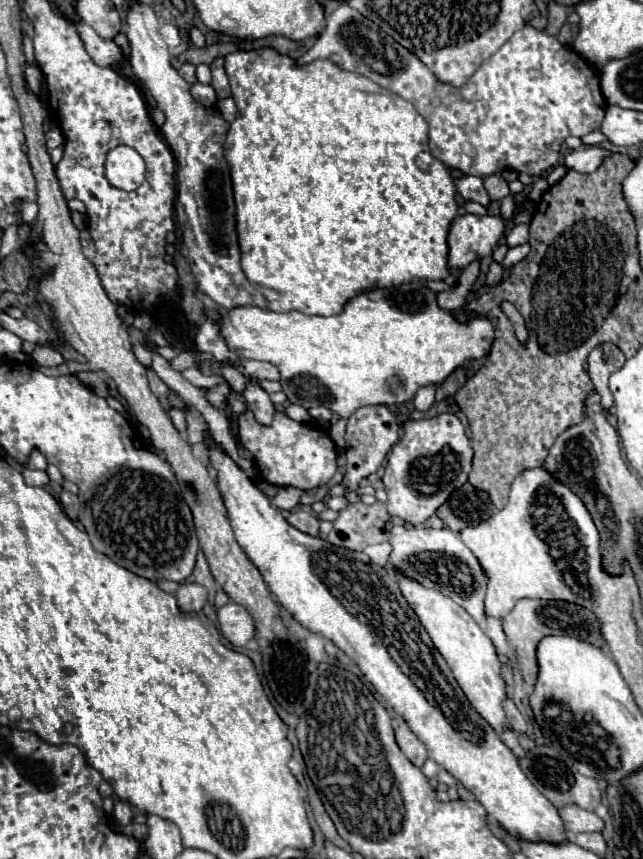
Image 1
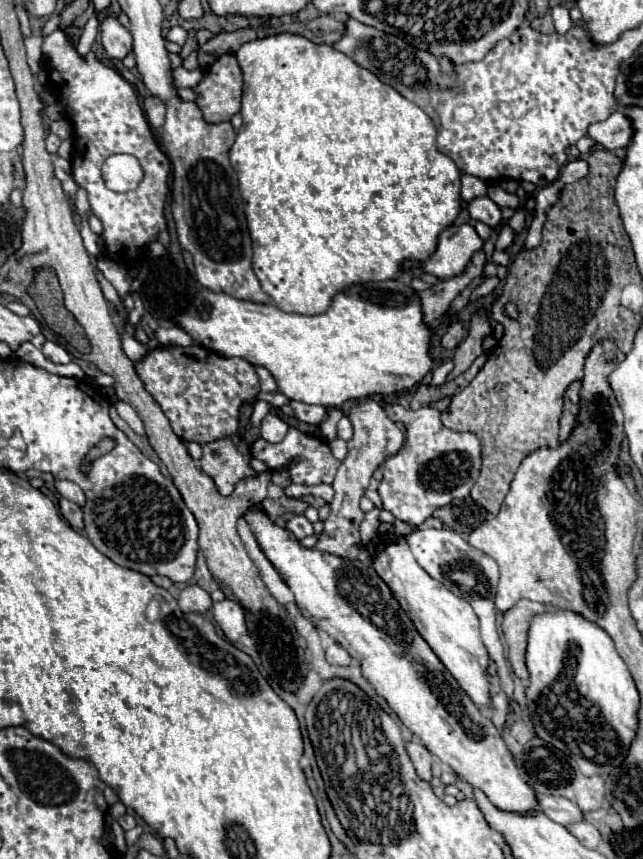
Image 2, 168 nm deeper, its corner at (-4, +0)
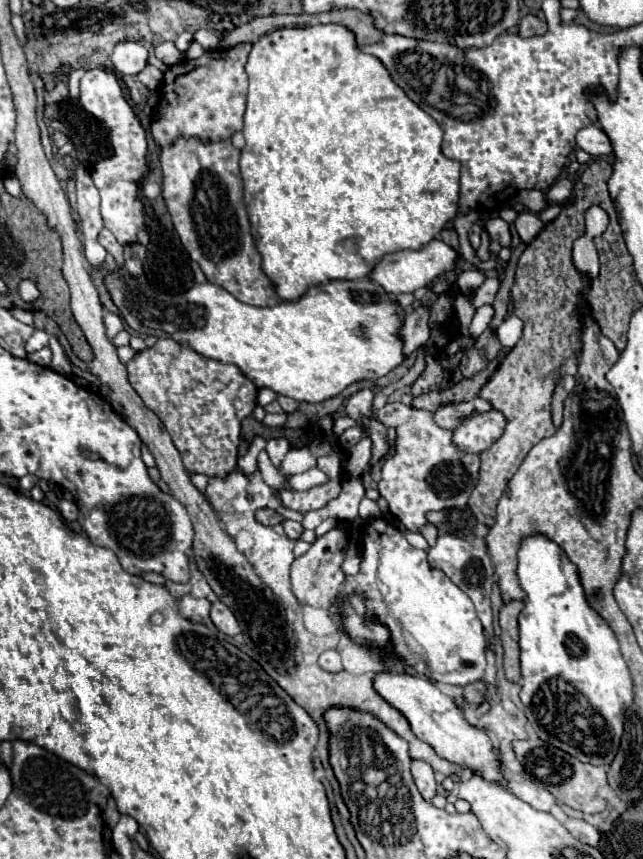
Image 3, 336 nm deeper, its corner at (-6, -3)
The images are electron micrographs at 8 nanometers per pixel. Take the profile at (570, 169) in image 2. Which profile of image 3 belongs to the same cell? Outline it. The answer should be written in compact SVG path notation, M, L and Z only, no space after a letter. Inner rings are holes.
M560 179L550 187L550 191L546 195L552 203L564 203L570 199L570 193L572 193L572 183L568 179Z

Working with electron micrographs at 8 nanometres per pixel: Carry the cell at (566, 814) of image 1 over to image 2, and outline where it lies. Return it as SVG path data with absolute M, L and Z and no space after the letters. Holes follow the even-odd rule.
M540 794L538 796L538 802L540 802L540 810L550 820L554 820L554 822L558 822L562 826L568 826L568 824L574 824L574 822L582 822L584 820L584 812L574 802L570 802L566 798Z

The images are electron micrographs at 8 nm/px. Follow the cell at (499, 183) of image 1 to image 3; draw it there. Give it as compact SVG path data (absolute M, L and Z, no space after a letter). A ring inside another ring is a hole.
M520 213L518 219L514 221L514 225L516 225L516 231L524 243L530 243L544 227L544 223L534 213Z

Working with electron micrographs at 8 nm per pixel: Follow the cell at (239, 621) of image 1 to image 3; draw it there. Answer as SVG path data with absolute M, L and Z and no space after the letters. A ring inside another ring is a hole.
M214 601L212 609L210 609L210 619L214 623L214 627L226 635L238 635L240 627L236 617L232 615L232 611L222 603L222 601Z

